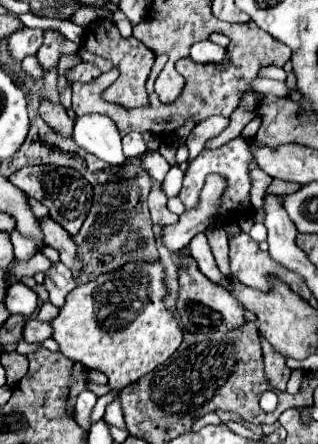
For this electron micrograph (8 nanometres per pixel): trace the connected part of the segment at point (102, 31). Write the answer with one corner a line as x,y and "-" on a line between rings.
98,17
96,21
92,21
86,27
84,43
82,43
80,51
90,51
90,53
100,55
104,59
110,57
110,61
114,63
114,67
120,71
120,77
112,83
112,87
108,87
104,91
104,101
120,105
120,107
128,107
128,109
148,105
148,93
144,89
144,83
148,79
148,73
150,73
150,69
154,65
156,55
142,41
138,41
134,35
132,37
122,37
120,31
118,31
118,27
116,27
116,23
112,19

